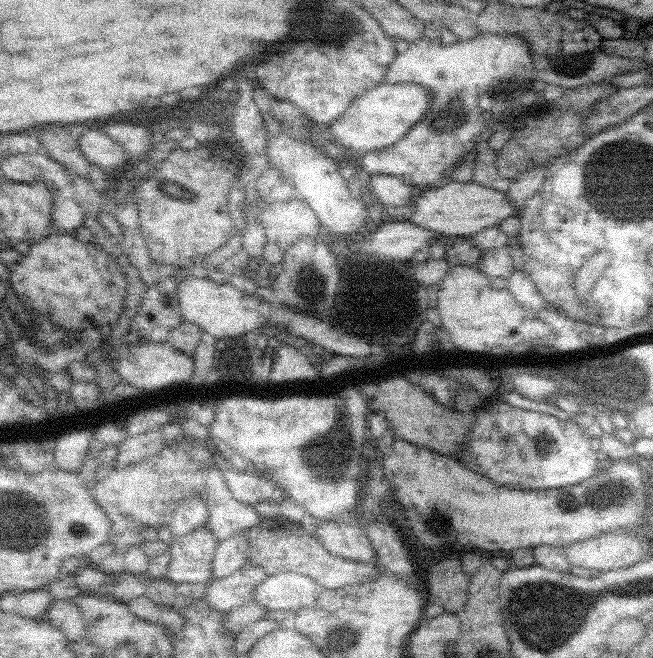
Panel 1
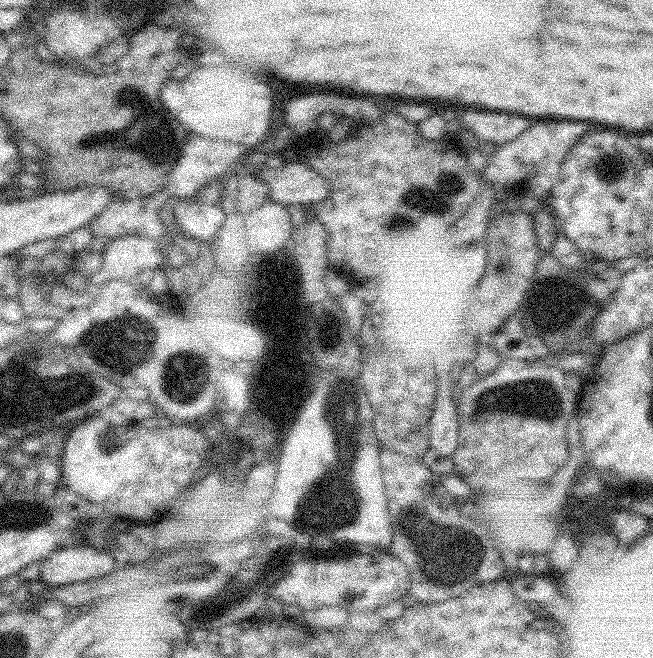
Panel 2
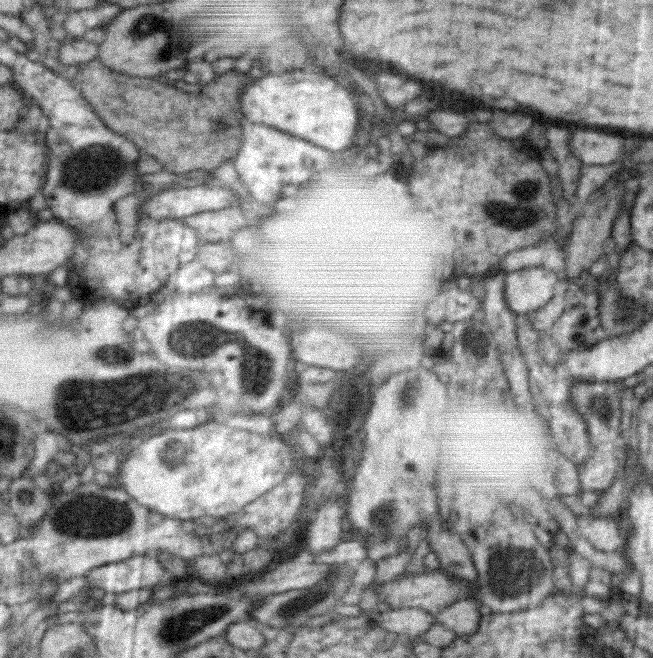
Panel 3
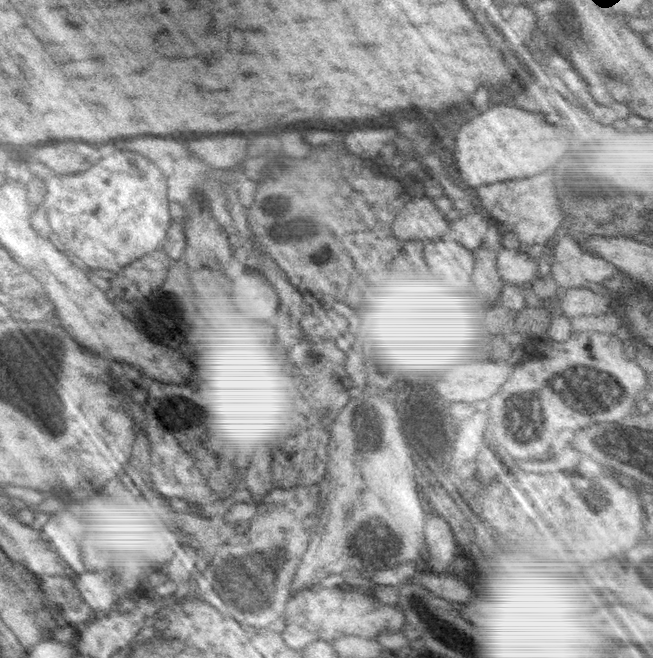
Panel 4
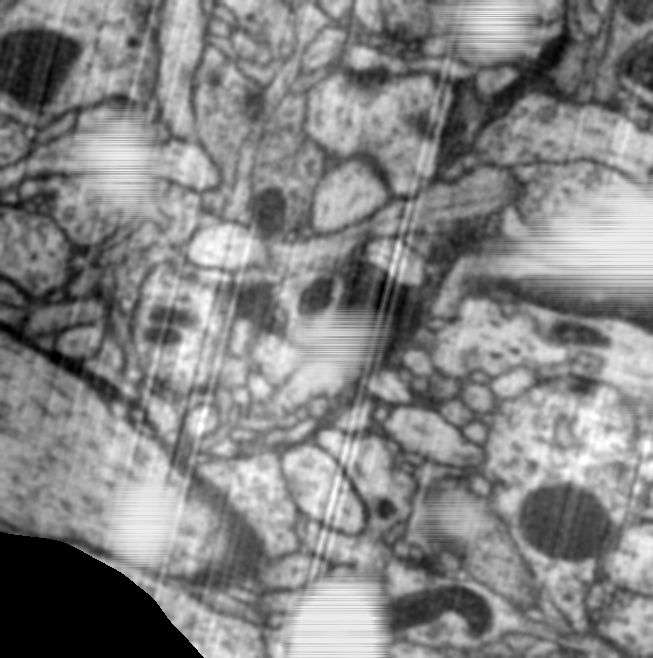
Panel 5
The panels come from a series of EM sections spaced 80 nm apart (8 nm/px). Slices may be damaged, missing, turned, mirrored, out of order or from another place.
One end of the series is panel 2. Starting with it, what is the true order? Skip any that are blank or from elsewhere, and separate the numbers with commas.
2, 4, 3, 5, 1

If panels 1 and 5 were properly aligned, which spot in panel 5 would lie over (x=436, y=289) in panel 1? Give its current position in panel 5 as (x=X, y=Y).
(x=425, y=352)

